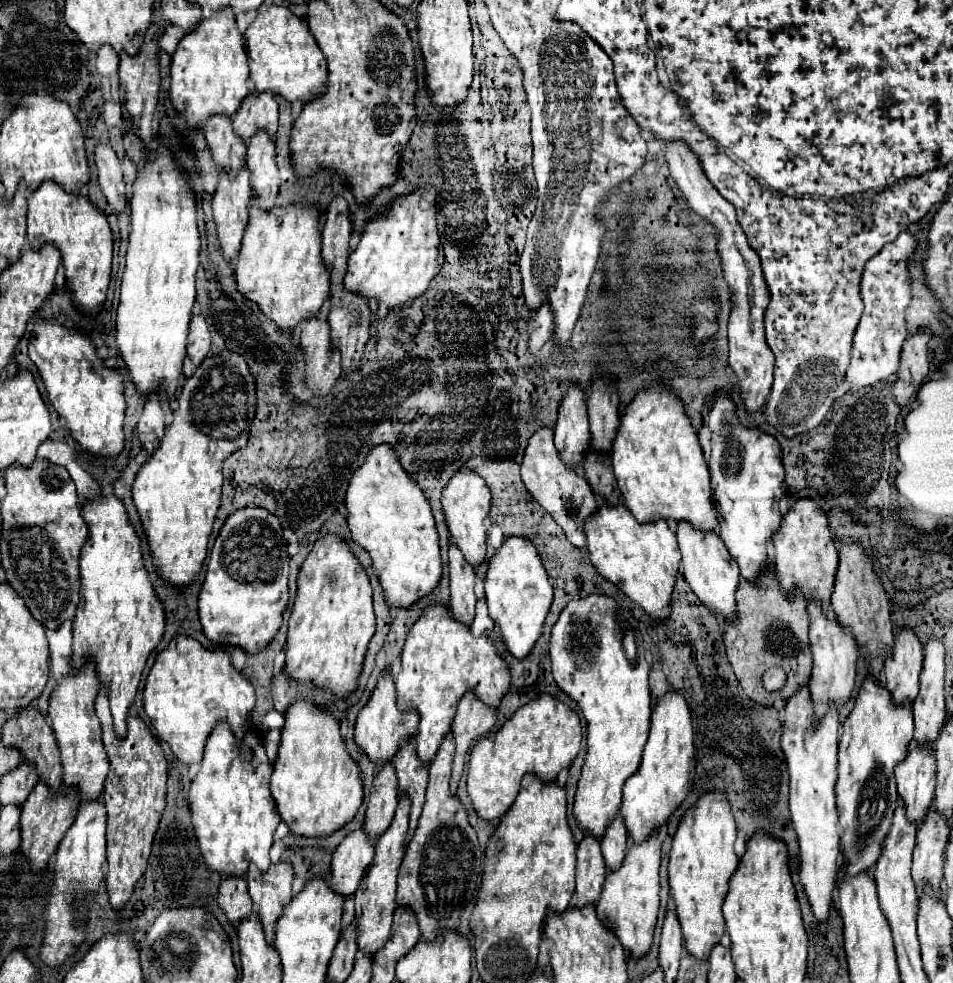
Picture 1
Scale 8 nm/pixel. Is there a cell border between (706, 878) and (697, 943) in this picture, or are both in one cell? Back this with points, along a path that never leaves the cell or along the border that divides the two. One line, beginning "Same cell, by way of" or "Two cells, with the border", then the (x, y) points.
Same cell, by way of (704, 912)

